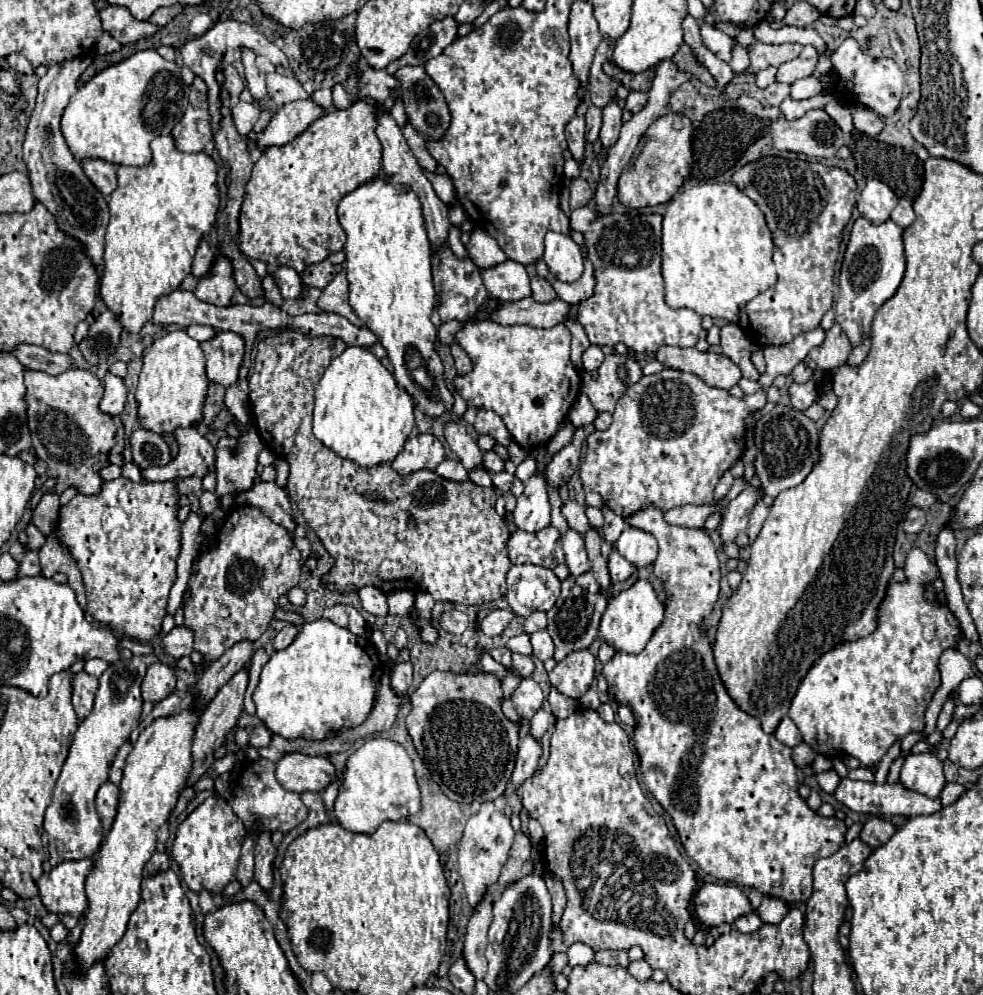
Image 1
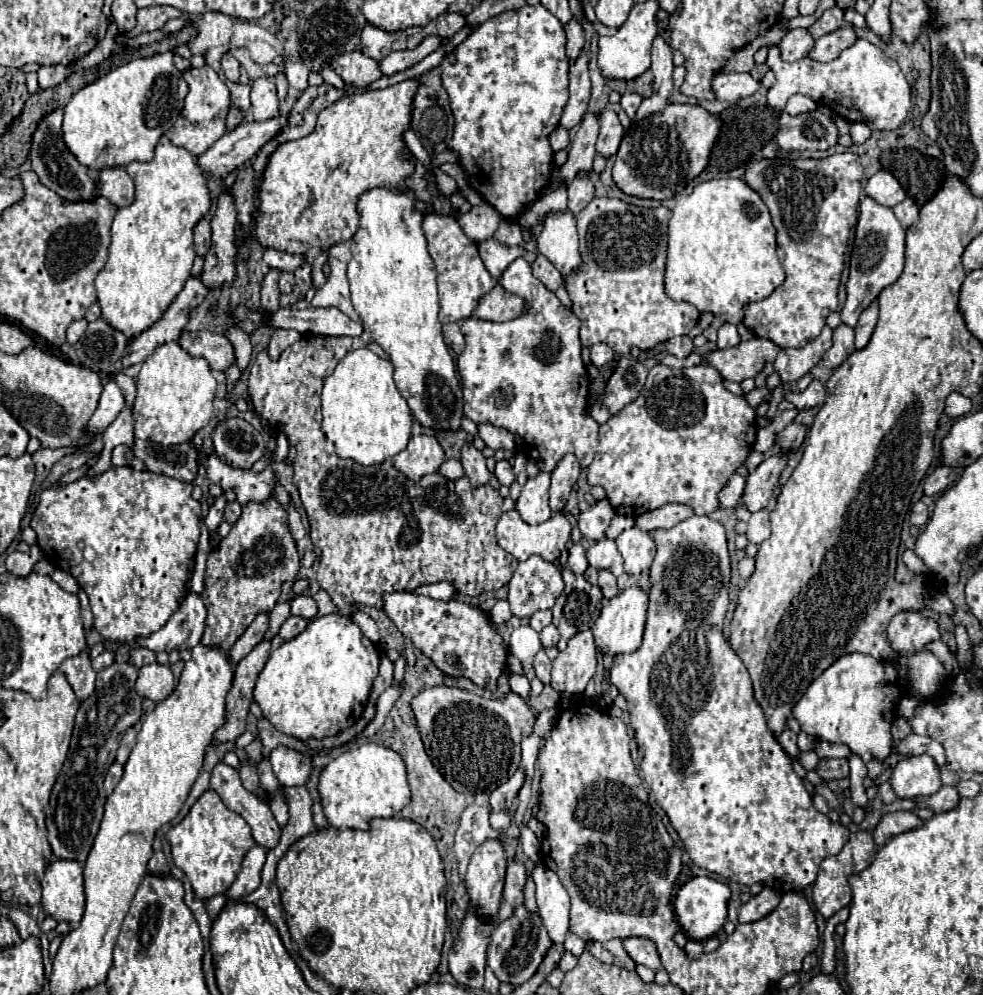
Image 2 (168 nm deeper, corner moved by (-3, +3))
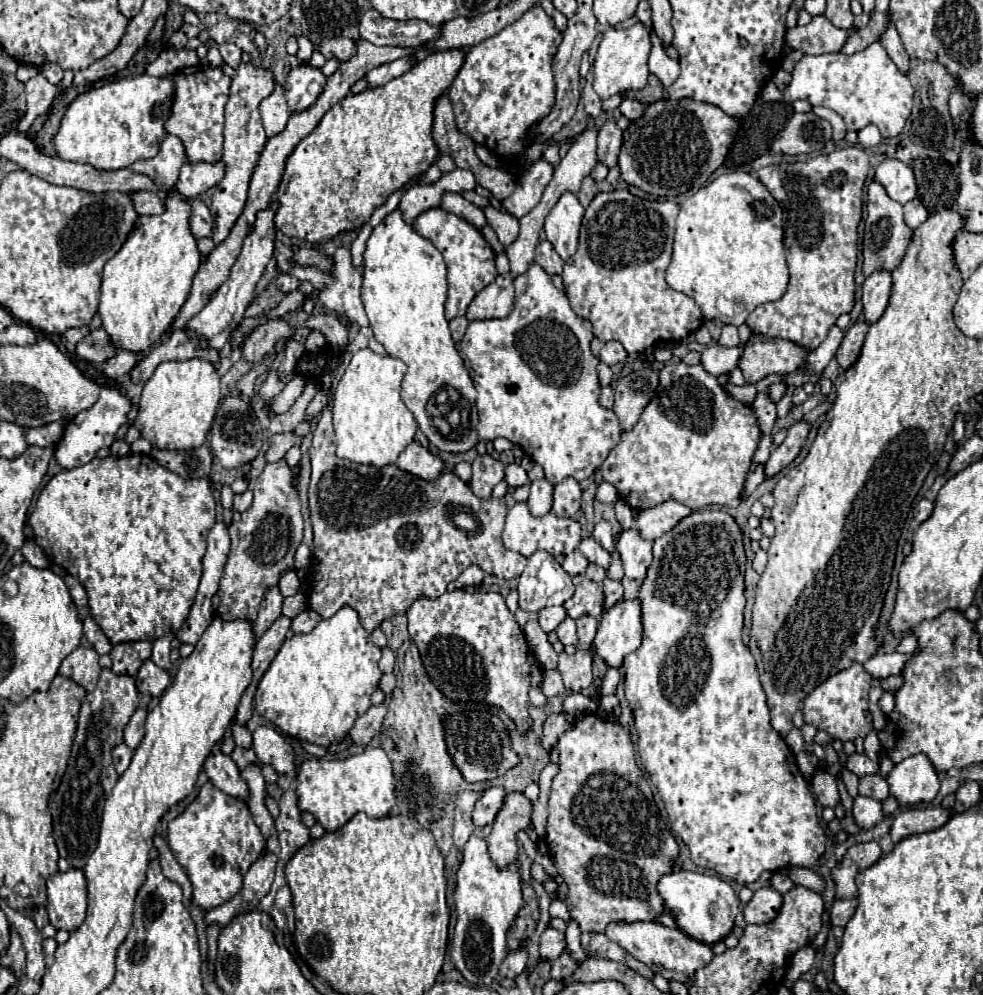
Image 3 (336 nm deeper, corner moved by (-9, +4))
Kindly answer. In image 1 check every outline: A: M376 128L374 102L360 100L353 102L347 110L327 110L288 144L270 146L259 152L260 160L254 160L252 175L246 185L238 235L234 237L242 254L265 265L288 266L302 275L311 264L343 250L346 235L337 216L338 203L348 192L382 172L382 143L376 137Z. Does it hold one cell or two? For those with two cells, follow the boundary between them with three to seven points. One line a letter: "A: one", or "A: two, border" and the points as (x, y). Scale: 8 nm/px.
A: one

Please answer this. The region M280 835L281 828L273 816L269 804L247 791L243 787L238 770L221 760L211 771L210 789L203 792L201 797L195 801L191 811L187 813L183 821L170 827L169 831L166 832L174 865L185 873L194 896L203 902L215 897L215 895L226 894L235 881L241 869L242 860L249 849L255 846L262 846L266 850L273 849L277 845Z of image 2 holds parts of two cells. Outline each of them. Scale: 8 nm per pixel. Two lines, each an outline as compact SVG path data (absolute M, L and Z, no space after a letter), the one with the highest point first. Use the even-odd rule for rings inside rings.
M218 761L211 771L210 789L221 797L227 809L238 813L247 821L258 846L268 850L277 845L281 828L269 804L243 787L238 770Z
M212 789L201 794L183 821L169 828L166 838L174 865L185 873L194 896L203 902L215 895L226 894L241 869L243 858L249 849L258 846L247 821L227 809Z

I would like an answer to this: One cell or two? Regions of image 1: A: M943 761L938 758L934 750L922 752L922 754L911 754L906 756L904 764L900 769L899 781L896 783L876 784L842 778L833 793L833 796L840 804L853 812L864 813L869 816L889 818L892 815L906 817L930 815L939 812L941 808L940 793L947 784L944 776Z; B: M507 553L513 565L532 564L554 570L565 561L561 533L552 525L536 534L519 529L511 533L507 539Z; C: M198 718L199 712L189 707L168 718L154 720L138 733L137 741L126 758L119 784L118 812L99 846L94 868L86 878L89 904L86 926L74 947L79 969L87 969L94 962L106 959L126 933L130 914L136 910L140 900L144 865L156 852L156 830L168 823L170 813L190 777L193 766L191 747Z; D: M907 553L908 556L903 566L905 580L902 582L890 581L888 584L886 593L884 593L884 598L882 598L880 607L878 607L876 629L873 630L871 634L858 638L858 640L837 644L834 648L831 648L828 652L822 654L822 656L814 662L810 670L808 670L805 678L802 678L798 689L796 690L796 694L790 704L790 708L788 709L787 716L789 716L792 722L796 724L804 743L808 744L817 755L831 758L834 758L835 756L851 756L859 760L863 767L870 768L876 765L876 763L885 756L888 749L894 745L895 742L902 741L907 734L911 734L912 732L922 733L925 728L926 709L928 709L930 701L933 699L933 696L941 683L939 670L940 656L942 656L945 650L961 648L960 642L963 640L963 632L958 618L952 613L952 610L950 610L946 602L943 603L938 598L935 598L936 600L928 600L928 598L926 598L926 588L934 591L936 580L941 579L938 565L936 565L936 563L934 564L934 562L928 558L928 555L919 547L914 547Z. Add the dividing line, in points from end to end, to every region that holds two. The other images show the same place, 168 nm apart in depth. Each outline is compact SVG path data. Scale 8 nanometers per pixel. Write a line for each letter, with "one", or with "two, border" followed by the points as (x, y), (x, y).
A: two, border (898, 781), (909, 789), (929, 797), (938, 798)
B: one
C: one
D: one

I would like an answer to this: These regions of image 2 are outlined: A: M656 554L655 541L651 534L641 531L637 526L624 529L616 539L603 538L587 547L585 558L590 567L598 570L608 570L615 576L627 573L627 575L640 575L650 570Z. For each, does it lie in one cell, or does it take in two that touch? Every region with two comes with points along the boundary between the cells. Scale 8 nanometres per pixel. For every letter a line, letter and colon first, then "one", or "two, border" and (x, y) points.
A: two, border (614, 539), (616, 548), (622, 558), (624, 572)

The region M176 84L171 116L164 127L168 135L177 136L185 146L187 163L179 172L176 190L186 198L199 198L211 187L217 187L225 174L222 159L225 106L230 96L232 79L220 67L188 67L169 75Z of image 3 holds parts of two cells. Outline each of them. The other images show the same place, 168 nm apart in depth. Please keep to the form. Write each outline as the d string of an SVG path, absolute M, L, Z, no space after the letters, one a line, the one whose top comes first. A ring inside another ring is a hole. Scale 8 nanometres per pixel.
M188 67L169 75L176 84L171 116L164 127L168 135L177 136L185 146L189 162L218 162L222 159L225 106L230 96L232 79L220 67Z
M223 159L218 162L189 162L182 166L176 190L186 198L199 198L211 187L217 187L225 174Z

